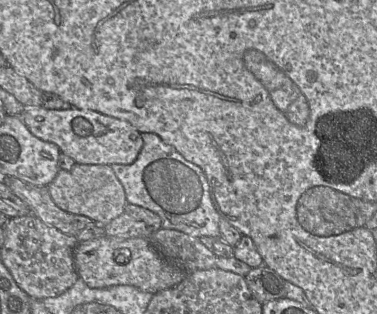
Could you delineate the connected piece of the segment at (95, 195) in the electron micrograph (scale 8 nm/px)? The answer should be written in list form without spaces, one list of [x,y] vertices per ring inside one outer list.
[[[75,163],[71,170],[59,169],[47,188],[57,207],[69,213],[89,217],[103,226],[124,213],[127,204],[124,188],[110,165]]]

